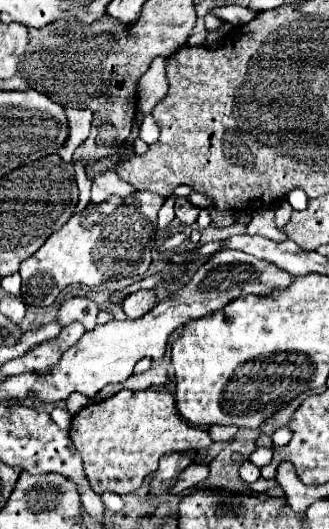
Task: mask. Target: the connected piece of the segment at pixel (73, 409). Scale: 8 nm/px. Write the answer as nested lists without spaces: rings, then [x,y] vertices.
[[[72,393],[68,399],[66,399],[66,409],[70,415],[76,415],[84,405],[90,403],[90,397],[84,397],[80,393]]]

